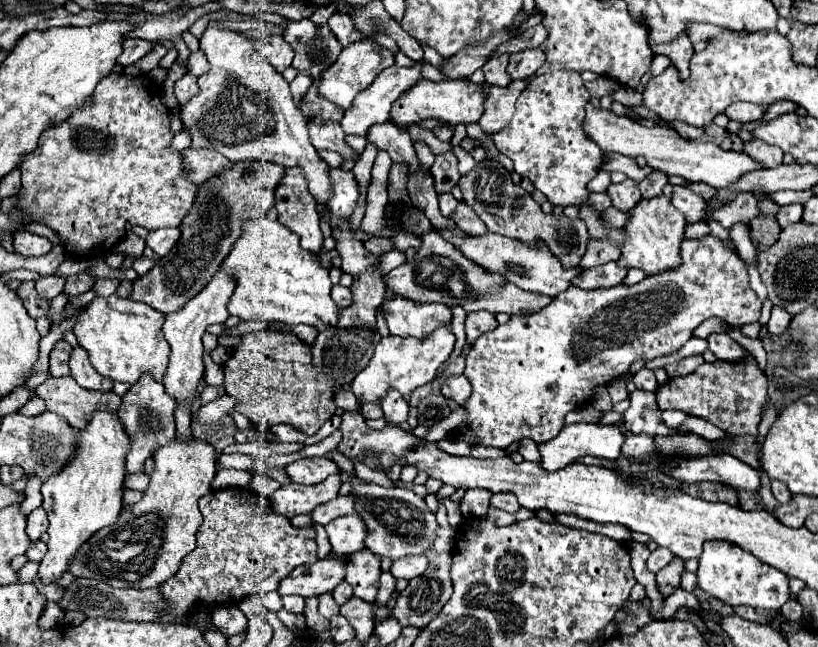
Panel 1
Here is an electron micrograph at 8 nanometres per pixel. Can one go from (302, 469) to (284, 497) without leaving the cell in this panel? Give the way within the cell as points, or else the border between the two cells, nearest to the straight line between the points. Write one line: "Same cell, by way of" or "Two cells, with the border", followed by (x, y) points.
Two cells, with the border (291, 483), (304, 485), (320, 484), (321, 482), (324, 482), (329, 476), (335, 474), (339, 475)

